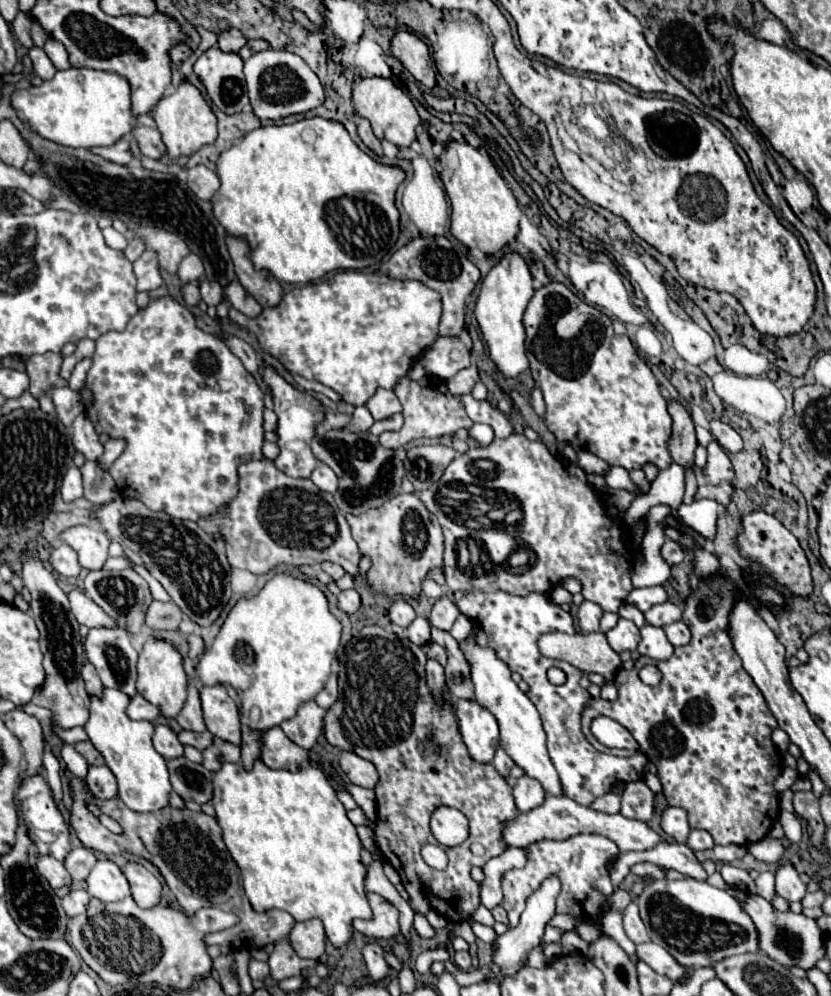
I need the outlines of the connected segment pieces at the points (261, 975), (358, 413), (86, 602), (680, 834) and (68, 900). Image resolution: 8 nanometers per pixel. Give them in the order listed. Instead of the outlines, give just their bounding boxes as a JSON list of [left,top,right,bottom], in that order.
[[250,960,268,980],[352,406,374,432],[68,588,116,628],[662,808,690,842],[62,888,90,918]]

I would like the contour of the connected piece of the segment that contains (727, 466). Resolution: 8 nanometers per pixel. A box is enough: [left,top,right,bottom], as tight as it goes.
[702,440,734,482]

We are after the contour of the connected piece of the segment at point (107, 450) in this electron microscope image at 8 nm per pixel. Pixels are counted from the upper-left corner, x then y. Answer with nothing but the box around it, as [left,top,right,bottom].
[98,440,126,468]

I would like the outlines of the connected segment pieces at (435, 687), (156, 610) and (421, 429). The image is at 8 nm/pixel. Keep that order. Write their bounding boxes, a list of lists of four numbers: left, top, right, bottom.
[[426,658,444,696],[146,602,182,630],[380,376,474,448]]

